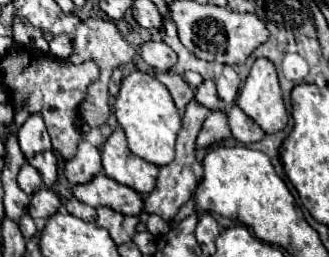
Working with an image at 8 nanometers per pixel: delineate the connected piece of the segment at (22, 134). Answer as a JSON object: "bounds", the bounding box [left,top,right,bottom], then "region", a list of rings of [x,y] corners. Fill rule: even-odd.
{"bounds":[17,114,53,156],"region":[[[29,114],[21,128],[17,128],[17,138],[25,156],[33,156],[37,152],[53,148],[41,114]]]}

